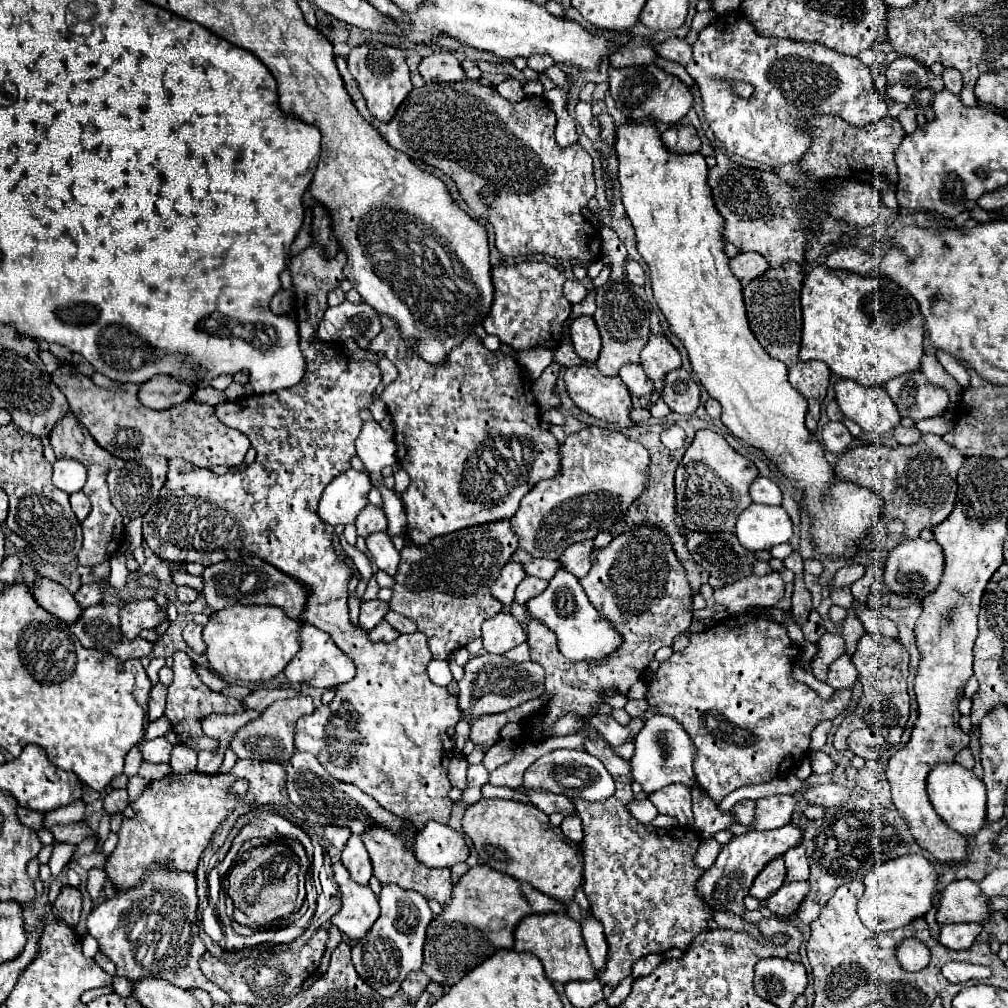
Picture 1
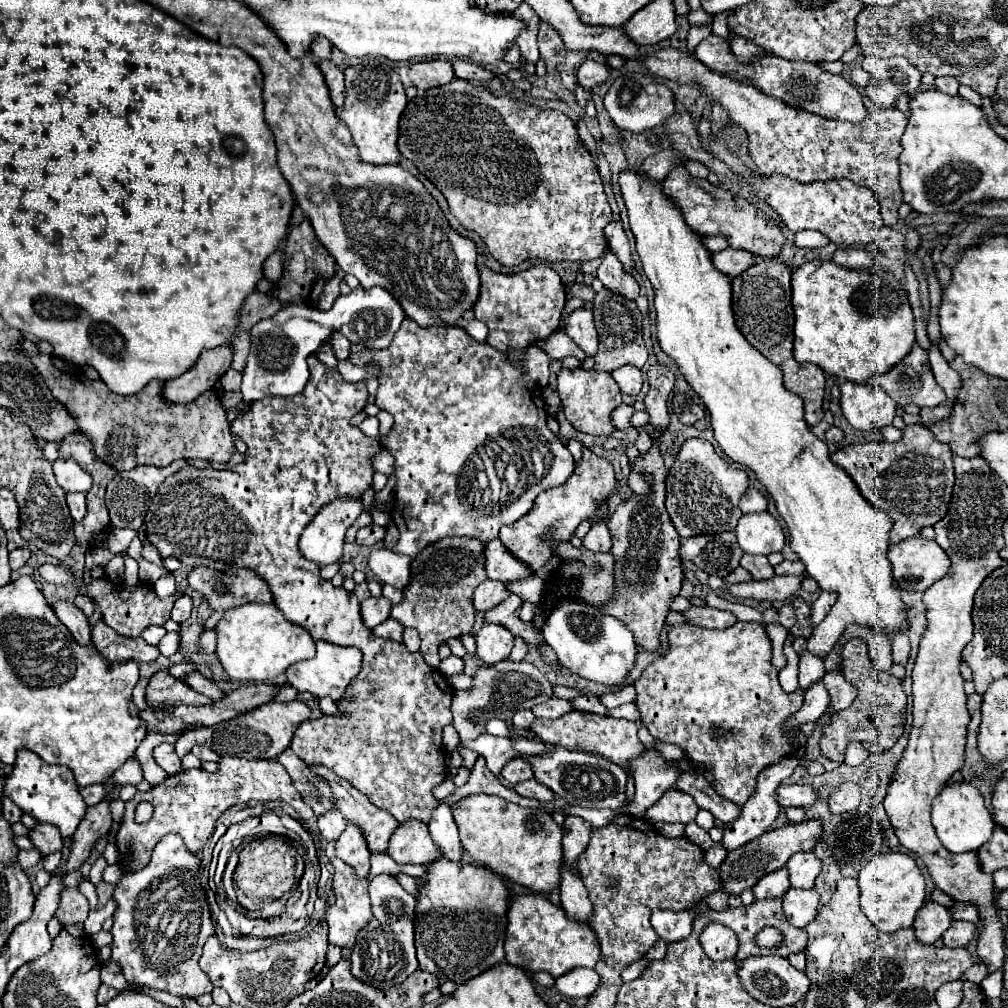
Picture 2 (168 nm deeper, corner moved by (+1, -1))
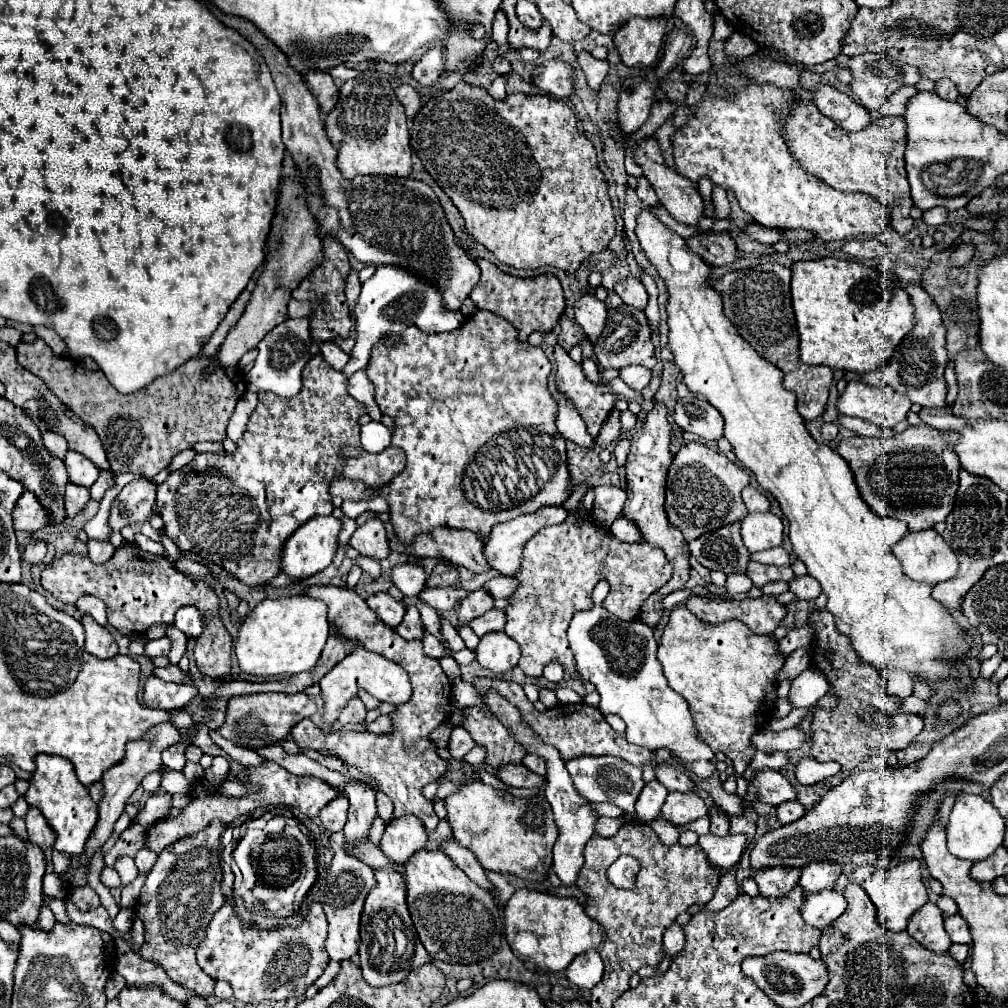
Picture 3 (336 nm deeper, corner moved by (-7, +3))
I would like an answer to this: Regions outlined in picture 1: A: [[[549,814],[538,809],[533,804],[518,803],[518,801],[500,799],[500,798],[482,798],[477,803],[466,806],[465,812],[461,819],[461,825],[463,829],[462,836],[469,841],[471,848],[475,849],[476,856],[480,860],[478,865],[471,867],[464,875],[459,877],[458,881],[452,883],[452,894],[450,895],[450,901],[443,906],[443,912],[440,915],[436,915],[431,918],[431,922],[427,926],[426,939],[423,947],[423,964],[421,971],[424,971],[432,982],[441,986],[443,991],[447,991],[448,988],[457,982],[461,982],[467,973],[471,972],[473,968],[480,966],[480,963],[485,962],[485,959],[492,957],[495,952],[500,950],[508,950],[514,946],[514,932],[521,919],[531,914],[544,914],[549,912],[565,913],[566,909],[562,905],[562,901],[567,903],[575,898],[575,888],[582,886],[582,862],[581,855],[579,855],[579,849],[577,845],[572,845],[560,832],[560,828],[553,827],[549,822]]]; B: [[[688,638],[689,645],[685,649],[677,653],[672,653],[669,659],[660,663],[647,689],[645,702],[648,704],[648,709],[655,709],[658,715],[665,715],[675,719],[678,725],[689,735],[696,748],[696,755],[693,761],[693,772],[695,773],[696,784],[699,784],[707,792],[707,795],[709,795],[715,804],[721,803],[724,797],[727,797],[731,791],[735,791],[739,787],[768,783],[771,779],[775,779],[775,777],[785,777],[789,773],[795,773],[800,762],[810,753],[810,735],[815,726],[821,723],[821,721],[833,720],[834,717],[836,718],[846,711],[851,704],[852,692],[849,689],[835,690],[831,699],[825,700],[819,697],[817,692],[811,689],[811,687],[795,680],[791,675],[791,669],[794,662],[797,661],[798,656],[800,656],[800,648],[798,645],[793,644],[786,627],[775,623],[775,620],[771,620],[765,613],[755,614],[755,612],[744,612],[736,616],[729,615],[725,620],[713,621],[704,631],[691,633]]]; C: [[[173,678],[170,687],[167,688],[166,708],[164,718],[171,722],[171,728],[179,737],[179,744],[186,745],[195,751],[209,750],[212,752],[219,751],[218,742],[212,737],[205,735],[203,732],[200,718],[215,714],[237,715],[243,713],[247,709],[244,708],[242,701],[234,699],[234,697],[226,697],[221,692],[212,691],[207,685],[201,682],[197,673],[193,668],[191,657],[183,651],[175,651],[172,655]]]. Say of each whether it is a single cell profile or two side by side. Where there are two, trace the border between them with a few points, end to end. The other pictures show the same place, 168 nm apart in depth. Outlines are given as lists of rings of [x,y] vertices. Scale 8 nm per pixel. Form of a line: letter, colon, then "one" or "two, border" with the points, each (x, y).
A: two, border (480, 863), (487, 864), (514, 878), (527, 882), (560, 902)
B: one
C: one

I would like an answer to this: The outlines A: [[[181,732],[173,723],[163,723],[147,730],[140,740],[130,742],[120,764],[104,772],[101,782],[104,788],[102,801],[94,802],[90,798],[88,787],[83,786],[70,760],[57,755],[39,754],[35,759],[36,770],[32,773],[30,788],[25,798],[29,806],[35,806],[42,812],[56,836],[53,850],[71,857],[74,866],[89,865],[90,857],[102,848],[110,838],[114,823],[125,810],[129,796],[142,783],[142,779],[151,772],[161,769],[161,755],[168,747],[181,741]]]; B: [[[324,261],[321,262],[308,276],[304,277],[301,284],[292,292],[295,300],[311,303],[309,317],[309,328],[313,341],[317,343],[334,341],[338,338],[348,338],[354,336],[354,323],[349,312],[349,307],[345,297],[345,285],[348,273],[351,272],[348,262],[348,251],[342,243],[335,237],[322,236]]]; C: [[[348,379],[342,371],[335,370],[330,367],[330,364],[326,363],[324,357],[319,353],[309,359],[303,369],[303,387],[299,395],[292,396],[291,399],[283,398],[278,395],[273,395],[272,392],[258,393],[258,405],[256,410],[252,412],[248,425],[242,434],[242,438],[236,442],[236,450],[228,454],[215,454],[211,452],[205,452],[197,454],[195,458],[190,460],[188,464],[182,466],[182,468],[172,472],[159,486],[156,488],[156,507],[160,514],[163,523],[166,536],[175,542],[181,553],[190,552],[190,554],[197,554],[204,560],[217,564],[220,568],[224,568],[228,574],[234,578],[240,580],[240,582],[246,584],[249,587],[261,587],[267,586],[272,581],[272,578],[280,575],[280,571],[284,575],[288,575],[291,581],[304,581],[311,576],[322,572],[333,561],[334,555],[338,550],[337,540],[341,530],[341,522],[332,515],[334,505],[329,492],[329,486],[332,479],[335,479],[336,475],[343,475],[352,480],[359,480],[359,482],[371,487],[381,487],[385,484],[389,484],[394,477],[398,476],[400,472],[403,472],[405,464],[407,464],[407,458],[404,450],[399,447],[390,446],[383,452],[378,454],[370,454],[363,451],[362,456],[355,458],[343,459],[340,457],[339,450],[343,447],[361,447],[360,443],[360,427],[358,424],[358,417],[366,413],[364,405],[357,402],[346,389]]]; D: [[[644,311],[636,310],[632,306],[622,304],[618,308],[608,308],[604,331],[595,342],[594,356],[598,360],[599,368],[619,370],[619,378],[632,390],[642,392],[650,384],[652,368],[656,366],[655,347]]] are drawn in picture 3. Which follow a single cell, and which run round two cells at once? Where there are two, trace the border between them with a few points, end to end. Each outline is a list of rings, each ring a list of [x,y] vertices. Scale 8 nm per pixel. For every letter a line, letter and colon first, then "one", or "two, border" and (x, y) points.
A: two, border (98, 803), (97, 822), (86, 841), (83, 853), (79, 856), (71, 857)
B: one
C: two, border (331, 515), (313, 515), (304, 521), (283, 542), (279, 556), (281, 570)
D: two, border (651, 370), (644, 365), (631, 364), (626, 365), (619, 371)

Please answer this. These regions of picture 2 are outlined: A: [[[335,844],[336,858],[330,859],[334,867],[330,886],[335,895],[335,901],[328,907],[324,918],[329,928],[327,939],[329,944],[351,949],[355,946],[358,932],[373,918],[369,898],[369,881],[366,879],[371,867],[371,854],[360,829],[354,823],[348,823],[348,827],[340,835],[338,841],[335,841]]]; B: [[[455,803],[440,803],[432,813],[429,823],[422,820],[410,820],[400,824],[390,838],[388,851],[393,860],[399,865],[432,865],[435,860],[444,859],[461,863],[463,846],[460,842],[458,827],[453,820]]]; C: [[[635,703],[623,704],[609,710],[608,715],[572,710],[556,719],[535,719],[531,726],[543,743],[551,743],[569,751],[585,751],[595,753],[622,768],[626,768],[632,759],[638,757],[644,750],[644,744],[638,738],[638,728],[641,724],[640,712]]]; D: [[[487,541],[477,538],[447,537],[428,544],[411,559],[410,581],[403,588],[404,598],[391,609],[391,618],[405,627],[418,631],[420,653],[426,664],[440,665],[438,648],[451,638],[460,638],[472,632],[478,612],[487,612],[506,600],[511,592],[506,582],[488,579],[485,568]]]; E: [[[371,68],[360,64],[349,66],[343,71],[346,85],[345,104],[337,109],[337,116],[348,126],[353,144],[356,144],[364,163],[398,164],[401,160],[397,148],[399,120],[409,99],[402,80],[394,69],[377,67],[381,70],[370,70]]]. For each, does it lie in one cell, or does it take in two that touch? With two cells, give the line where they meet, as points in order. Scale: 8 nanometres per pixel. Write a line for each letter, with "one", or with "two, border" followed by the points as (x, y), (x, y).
A: two, border (336, 857), (347, 863), (357, 876), (365, 879)
B: two, border (428, 823), (427, 827), (431, 840), (445, 856)
C: two, border (608, 715), (611, 714), (620, 718), (630, 719), (639, 724)
D: two, border (487, 579), (472, 593), (472, 606), (477, 612)
E: one

